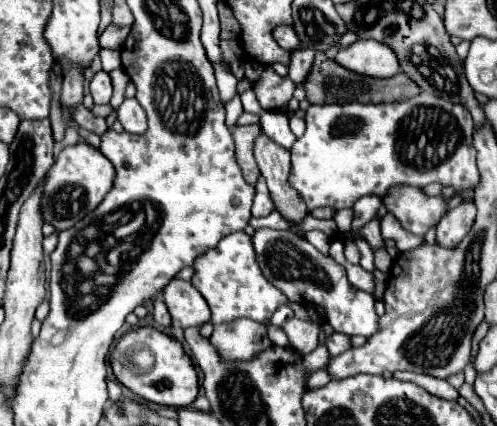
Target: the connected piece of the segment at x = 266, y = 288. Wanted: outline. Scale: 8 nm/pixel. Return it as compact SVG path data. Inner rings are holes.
M245 232L225 236L215 248L211 248L211 252L207 252L207 256L199 256L193 268L195 276L191 284L203 294L205 302L209 304L213 324L225 324L237 318L249 318L267 326L273 312L279 306L289 304L287 296L279 292L279 288L275 288L271 282L267 282L265 276L261 274L255 260L253 240Z

